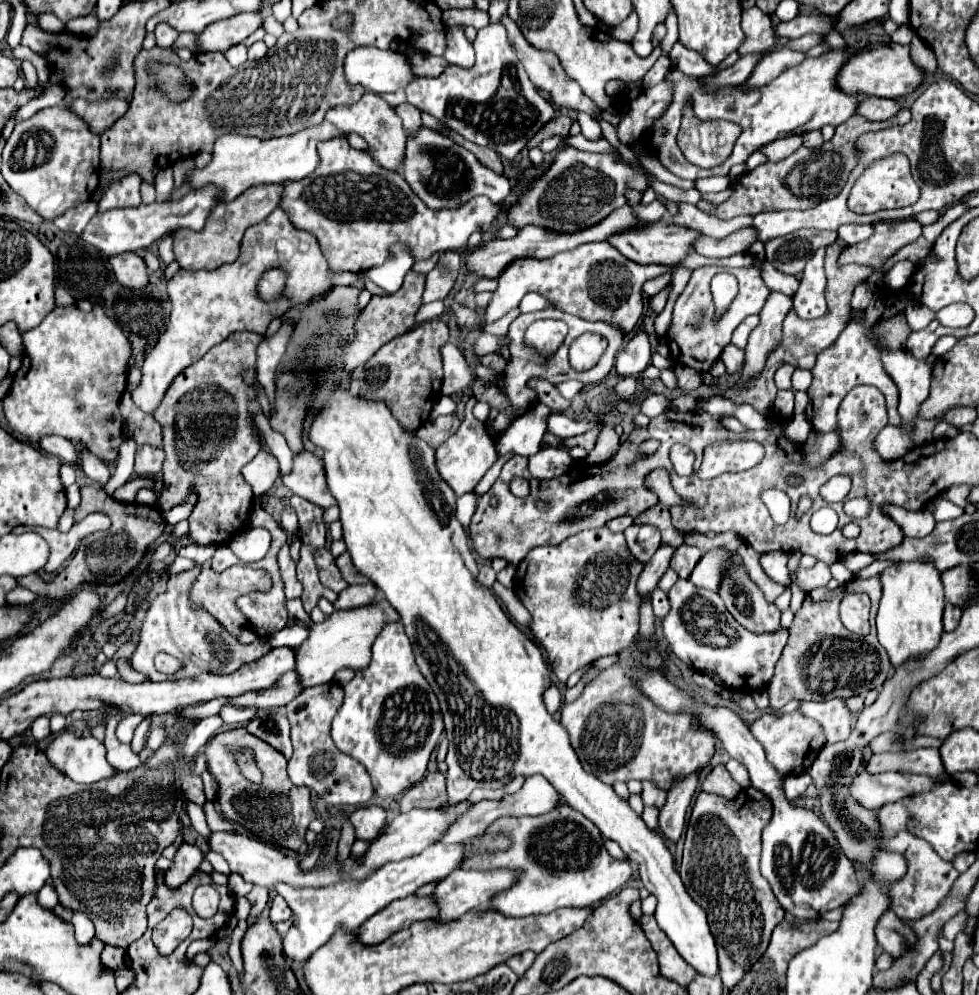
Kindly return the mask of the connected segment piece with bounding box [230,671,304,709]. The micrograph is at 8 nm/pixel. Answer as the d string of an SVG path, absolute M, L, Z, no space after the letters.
M284 673L280 681L268 689L262 691L252 691L234 697L230 703L238 707L256 707L256 709L272 709L272 707L282 707L288 705L292 699L296 699L302 691L302 683L298 679L298 673Z

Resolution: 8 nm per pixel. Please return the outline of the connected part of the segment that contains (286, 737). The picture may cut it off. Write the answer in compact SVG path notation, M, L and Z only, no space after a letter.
M262 711L258 713L250 723L248 731L268 745L272 745L276 751L280 751L286 759L292 757L292 741L290 741L290 725L282 711Z

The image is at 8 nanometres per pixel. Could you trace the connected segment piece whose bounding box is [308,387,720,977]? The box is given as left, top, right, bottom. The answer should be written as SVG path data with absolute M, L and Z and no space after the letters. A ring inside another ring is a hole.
M334 387L332 393L330 393L330 399L326 401L326 405L314 413L314 419L312 419L312 425L308 429L308 439L318 447L322 449L322 461L324 461L324 471L326 471L326 481L328 481L328 489L330 493L334 495L334 499L338 501L338 507L340 507L340 521L344 525L344 541L348 545L348 553L352 555L352 561L356 565L356 569L360 573L364 573L366 577L370 577L372 583L378 585L378 589L384 593L384 597L390 601L390 605L400 613L400 619L406 627L406 635L412 643L412 649L414 649L414 655L416 655L416 665L420 669L420 673L428 679L430 687L434 689L438 701L440 701L440 709L442 709L442 715L444 715L444 729L446 729L446 737L450 741L450 747L448 747L448 755L446 755L446 765L448 765L448 771L446 771L446 777L448 777L448 805L452 803L460 803L464 801L476 787L484 787L484 789L502 789L506 787L514 777L522 775L522 777L532 777L536 773L544 775L552 787L560 793L562 801L566 805L570 805L572 809L580 811L586 819L590 819L602 833L602 837L606 839L614 839L622 851L634 861L638 863L638 869L640 869L640 879L644 883L644 887L658 899L658 905L656 905L656 921L660 925L660 929L668 935L668 939L674 943L676 951L682 955L682 959L686 963L690 963L700 975L706 975L706 977L716 977L720 973L720 967L718 967L718 955L716 955L716 943L714 943L714 937L710 933L710 927L708 927L708 921L706 921L706 913L704 909L692 901L692 897L686 893L682 881L680 881L680 875L676 873L674 869L674 861L672 861L672 855L668 851L668 847L664 845L664 839L658 831L652 831L640 815L636 815L632 811L632 807L628 805L628 801L620 799L610 785L602 783L598 777L586 773L570 745L570 739L568 739L568 731L558 723L554 721L554 717L548 713L546 705L544 705L544 691L550 687L550 671L546 669L546 663L542 659L542 651L538 649L538 645L528 637L524 635L512 621L510 617L506 615L506 611L502 609L500 601L496 599L496 595L480 585L476 581L478 577L478 563L476 559L472 557L470 553L470 547L468 547L468 535L462 527L462 523L456 519L456 495L454 491L450 489L450 485L440 477L438 469L436 469L436 455L434 455L434 449L420 437L416 437L414 431L408 431L404 429L390 413L390 409L384 405L384 401L368 401L364 397L358 397L358 395L352 395L348 389L344 387Z

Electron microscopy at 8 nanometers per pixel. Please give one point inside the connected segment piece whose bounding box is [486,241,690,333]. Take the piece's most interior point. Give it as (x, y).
(594, 282)

